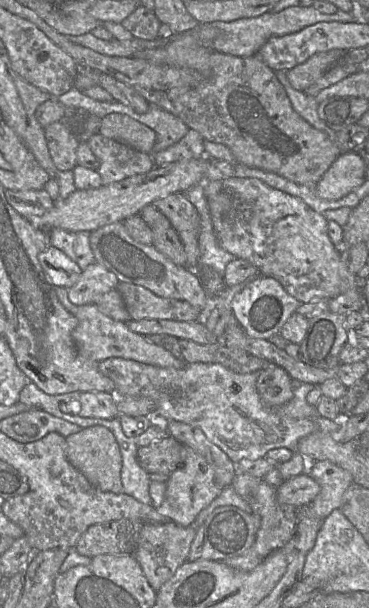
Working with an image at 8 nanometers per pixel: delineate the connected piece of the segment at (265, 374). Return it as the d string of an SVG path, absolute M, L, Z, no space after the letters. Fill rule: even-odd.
M271 363L259 371L256 388L259 397L267 407L278 407L293 397L292 378L280 366Z

